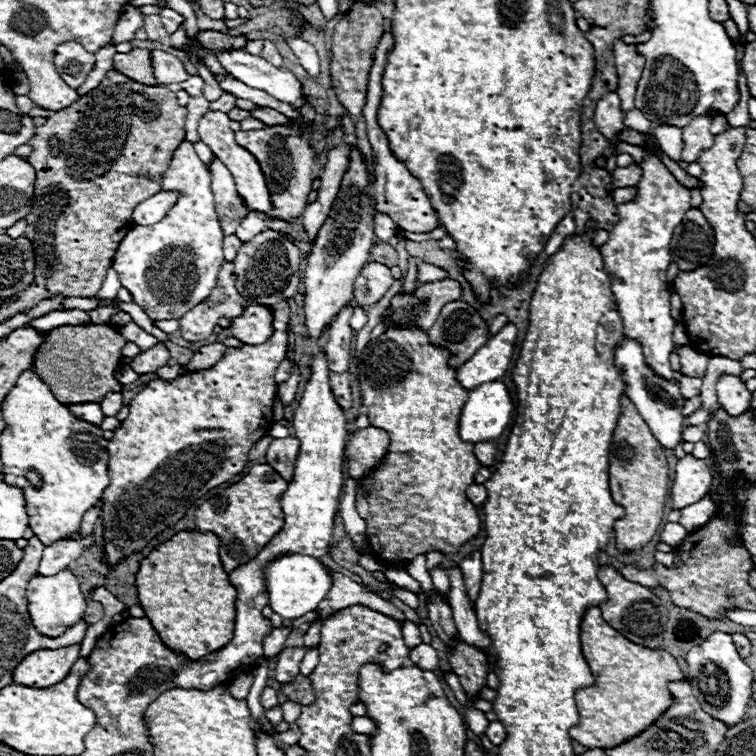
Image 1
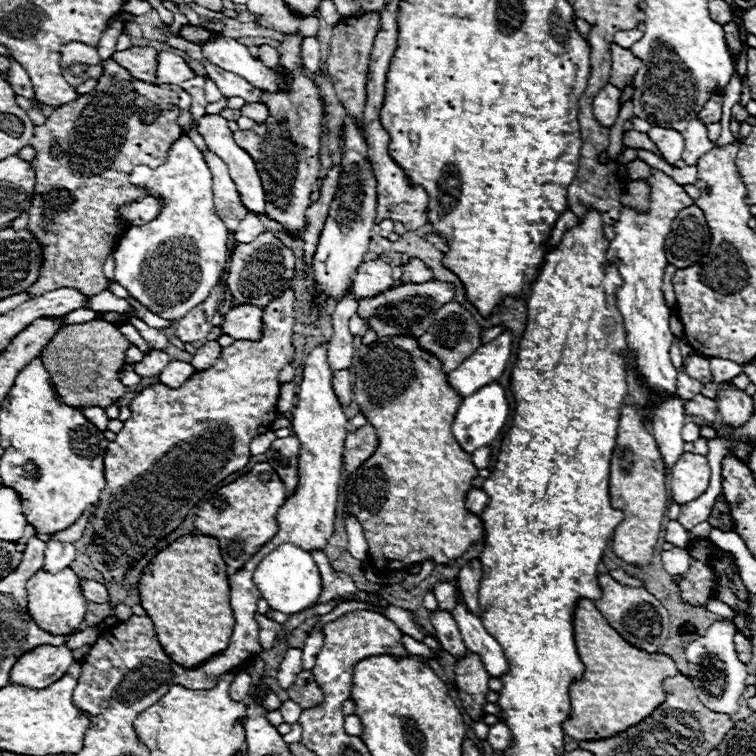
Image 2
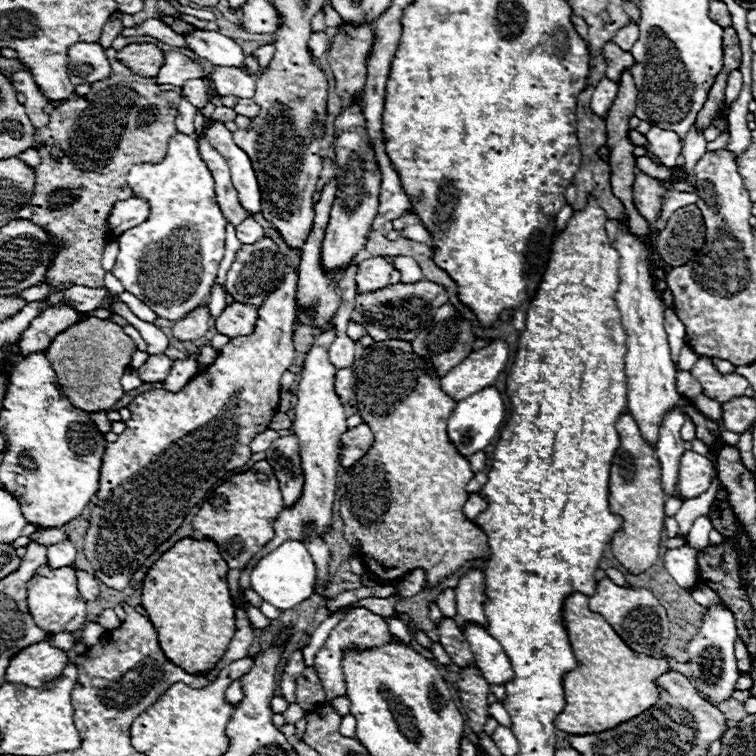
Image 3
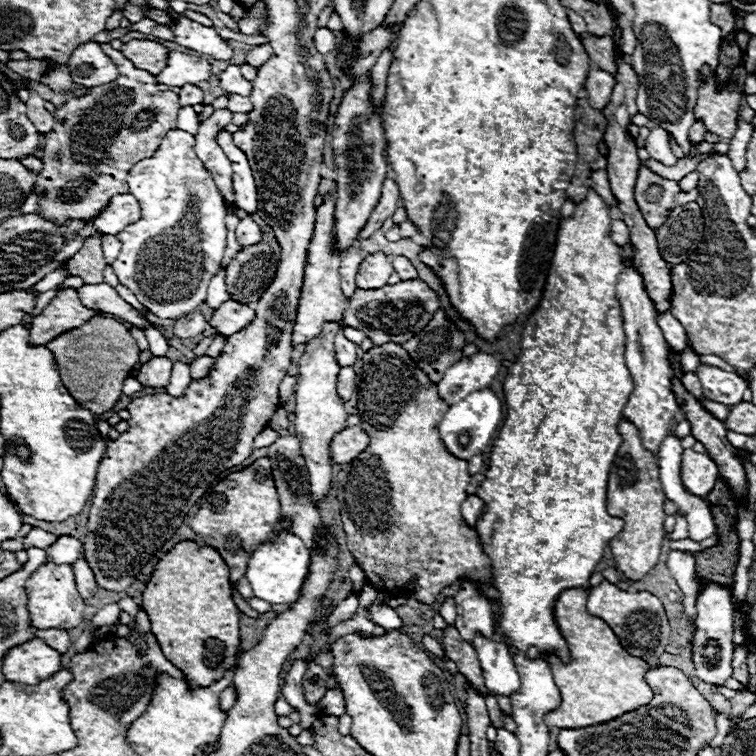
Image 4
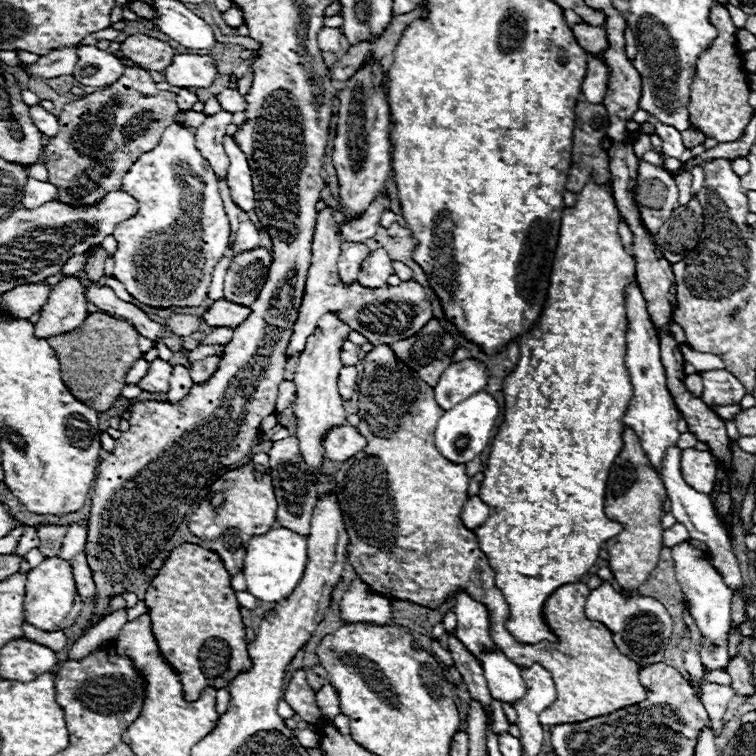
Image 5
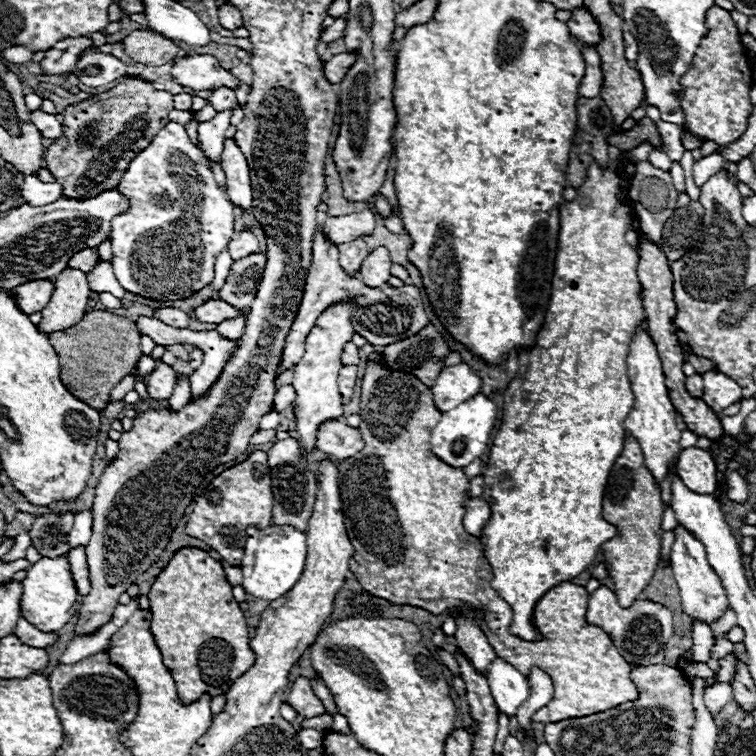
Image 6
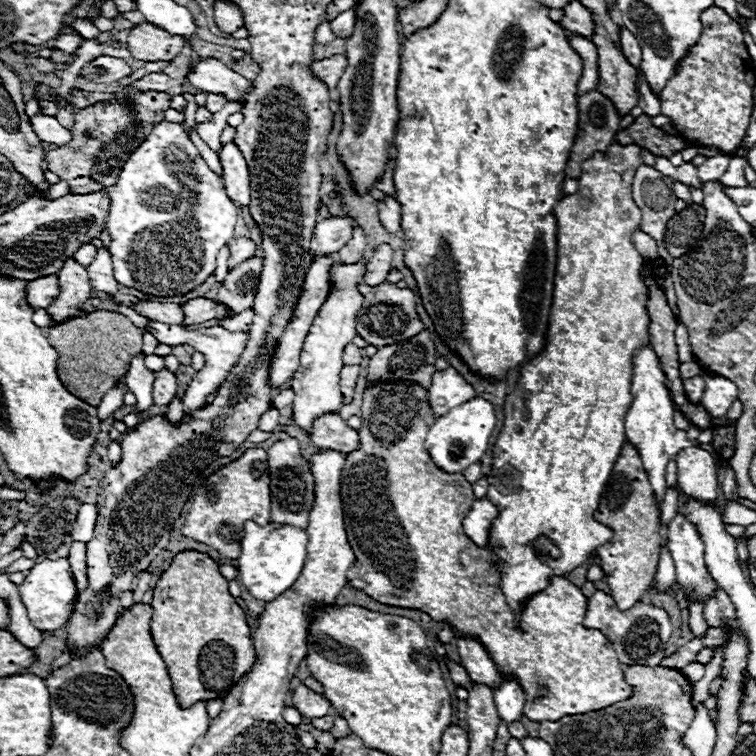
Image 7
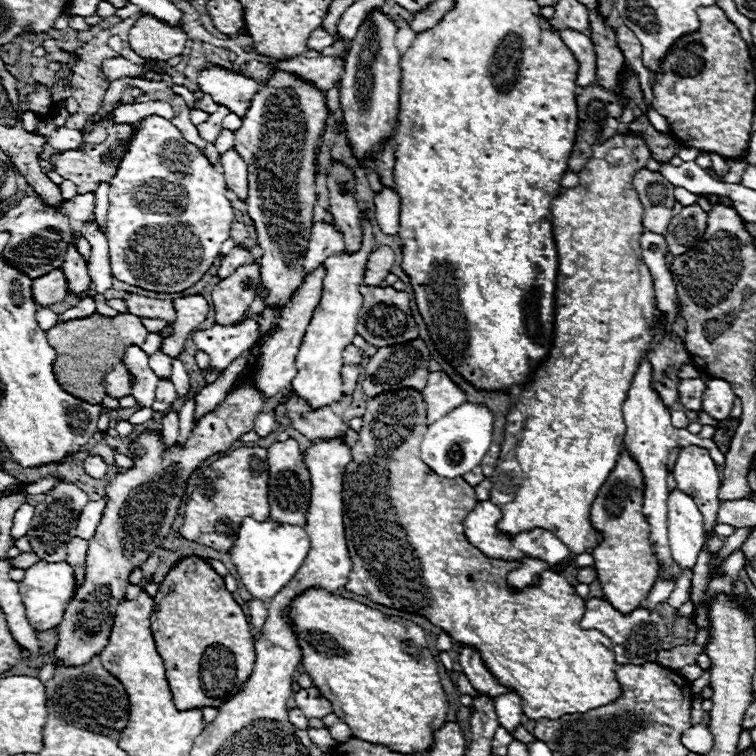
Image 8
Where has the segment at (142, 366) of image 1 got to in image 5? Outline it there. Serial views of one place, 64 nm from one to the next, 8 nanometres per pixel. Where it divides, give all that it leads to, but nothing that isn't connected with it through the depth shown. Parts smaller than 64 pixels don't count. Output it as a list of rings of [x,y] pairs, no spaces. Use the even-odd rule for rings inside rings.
[[[156,358],[150,362],[148,374],[138,382],[138,386],[148,392],[168,392],[170,376],[172,376],[172,364],[162,358]]]

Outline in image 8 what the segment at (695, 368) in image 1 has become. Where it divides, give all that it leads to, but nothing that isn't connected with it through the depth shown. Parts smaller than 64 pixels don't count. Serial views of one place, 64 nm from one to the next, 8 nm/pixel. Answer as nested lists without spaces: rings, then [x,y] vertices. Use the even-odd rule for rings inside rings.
[[[708,378],[706,390],[702,394],[702,410],[708,412],[714,420],[726,420],[732,404],[734,404],[734,390],[726,380]]]

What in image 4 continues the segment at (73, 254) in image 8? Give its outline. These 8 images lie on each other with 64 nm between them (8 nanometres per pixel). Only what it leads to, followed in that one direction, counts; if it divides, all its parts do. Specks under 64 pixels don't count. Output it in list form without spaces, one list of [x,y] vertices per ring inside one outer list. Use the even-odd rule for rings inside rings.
[[[64,288],[44,308],[44,312],[32,320],[28,340],[32,346],[46,346],[58,334],[68,332],[70,328],[82,326],[94,314],[98,314],[98,312],[96,310],[84,310],[74,288]]]

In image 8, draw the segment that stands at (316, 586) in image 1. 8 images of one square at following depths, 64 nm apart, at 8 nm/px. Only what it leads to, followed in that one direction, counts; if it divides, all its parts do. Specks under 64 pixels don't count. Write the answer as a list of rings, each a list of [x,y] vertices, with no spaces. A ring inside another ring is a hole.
[[[244,518],[238,538],[234,542],[234,550],[230,554],[232,564],[236,566],[236,572],[240,574],[240,582],[244,588],[264,602],[272,600],[300,570],[306,554],[308,554],[310,542],[308,534],[302,526],[290,526],[290,524],[278,524],[278,522],[256,522],[252,518]]]

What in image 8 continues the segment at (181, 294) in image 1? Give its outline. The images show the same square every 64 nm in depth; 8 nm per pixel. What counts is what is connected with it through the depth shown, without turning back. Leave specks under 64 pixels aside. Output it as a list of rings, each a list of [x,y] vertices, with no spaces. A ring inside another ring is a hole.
[[[146,116],[136,130],[128,154],[110,184],[110,206],[106,216],[106,238],[110,244],[112,276],[120,282],[152,292],[184,292],[194,286],[216,262],[222,242],[230,238],[234,208],[226,196],[226,182],[198,146],[184,140],[182,132],[160,116]]]

